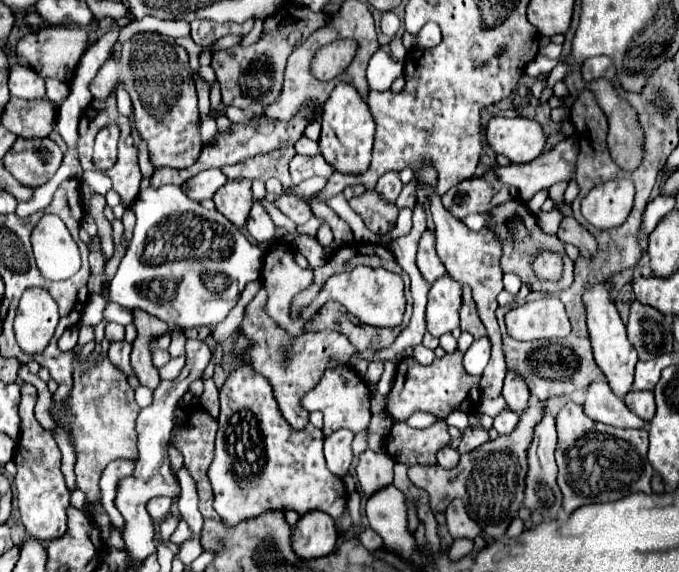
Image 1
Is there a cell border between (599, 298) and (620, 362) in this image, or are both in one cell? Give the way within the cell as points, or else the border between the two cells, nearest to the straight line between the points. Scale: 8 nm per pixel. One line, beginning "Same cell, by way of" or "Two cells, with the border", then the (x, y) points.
Same cell, by way of (615, 361)

